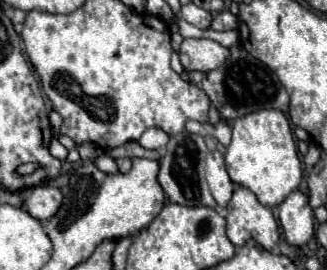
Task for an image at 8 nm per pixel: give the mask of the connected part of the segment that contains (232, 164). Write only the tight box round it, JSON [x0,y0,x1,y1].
[225,109,301,207]

